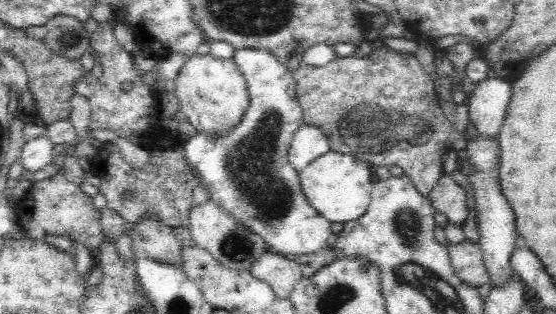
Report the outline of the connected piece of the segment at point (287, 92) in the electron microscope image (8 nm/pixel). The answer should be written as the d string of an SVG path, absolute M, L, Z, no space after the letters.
M235 49L233 57L235 65L238 70L242 73L244 80L246 81L249 101L247 104L247 109L243 113L243 117L239 119L239 123L229 129L227 133L210 133L210 131L196 131L196 134L191 136L183 145L183 158L187 162L189 169L193 170L193 174L197 178L197 181L203 188L205 192L209 195L209 201L216 204L216 207L223 209L232 219L243 225L248 231L251 231L254 235L257 235L268 247L269 251L275 252L276 254L281 254L282 256L287 255L306 255L309 253L316 253L323 246L327 245L327 238L332 234L331 226L329 221L326 221L321 214L317 212L308 202L305 193L302 190L302 185L300 184L300 175L290 162L288 158L288 149L293 139L294 133L303 125L303 110L297 99L296 83L294 80L293 71L289 69L287 64L284 62L277 61L277 58L268 51L262 49Z

